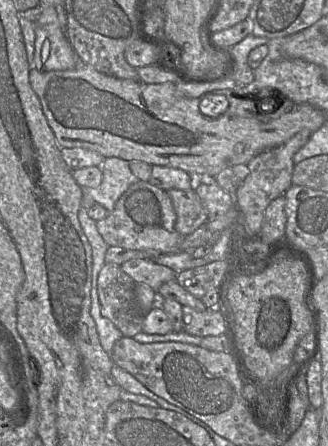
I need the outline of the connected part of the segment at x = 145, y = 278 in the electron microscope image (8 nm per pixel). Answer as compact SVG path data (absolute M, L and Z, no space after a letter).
M130 259L122 263L120 267L136 283L146 284L155 292L164 283L176 280L177 276L174 270L150 259Z

